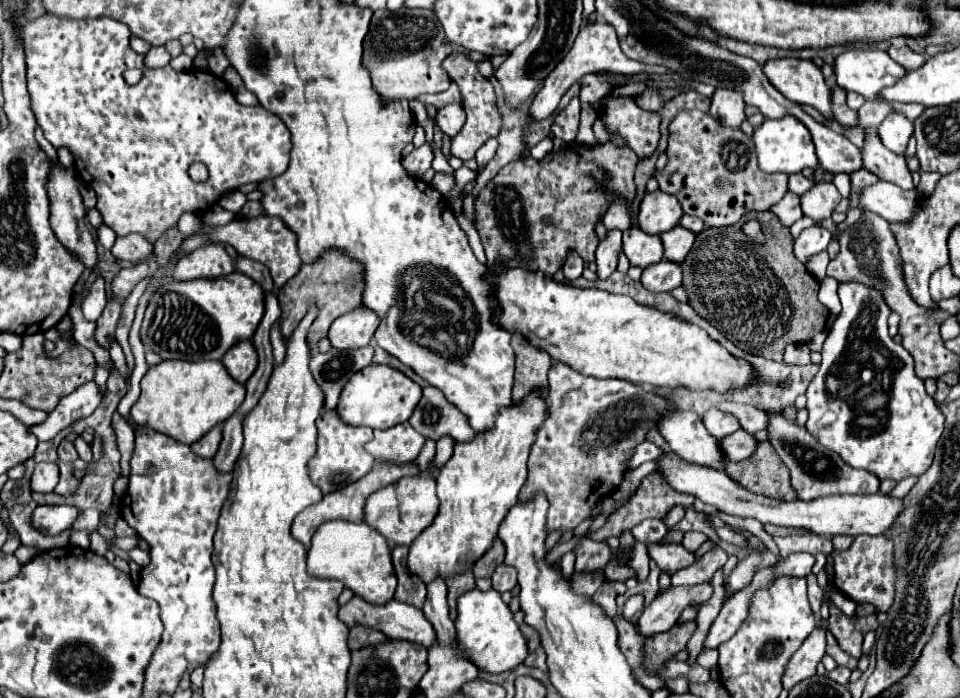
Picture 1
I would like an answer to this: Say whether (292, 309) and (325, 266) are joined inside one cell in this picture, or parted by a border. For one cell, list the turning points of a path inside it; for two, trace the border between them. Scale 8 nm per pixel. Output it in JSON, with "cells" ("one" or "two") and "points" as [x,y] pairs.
{"cells":"one","points":[[314,275]]}

